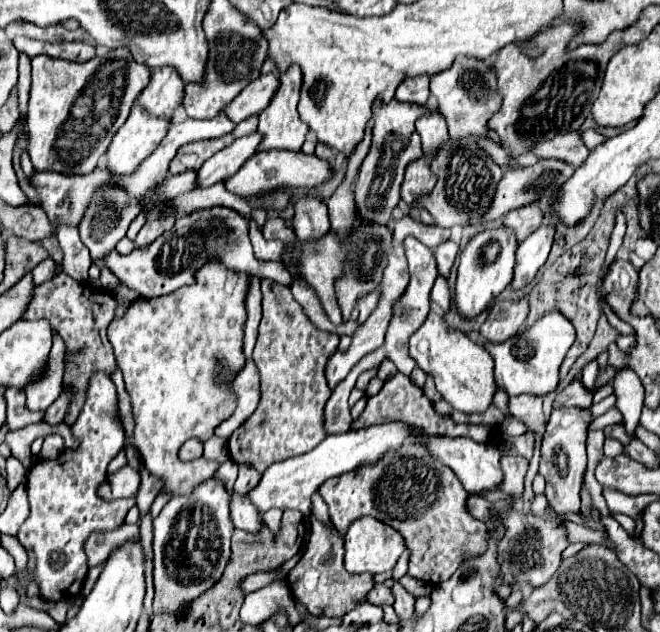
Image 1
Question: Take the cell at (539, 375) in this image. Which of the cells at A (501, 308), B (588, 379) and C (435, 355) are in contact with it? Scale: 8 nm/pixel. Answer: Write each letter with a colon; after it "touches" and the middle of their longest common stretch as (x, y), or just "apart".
A: touches (505, 340)
B: apart
C: touches (493, 363)

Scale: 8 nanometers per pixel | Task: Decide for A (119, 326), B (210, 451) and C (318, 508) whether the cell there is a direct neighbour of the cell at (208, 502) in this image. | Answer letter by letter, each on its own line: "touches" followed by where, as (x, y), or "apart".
A: touches (193, 488)
B: apart
C: apart

